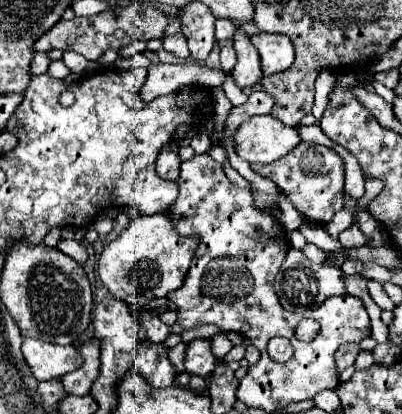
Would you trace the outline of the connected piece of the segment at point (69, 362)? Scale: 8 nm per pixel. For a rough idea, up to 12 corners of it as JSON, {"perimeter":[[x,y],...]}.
{"perimeter":[[24,338],[22,354],[38,380],[82,366],[76,346]]}

